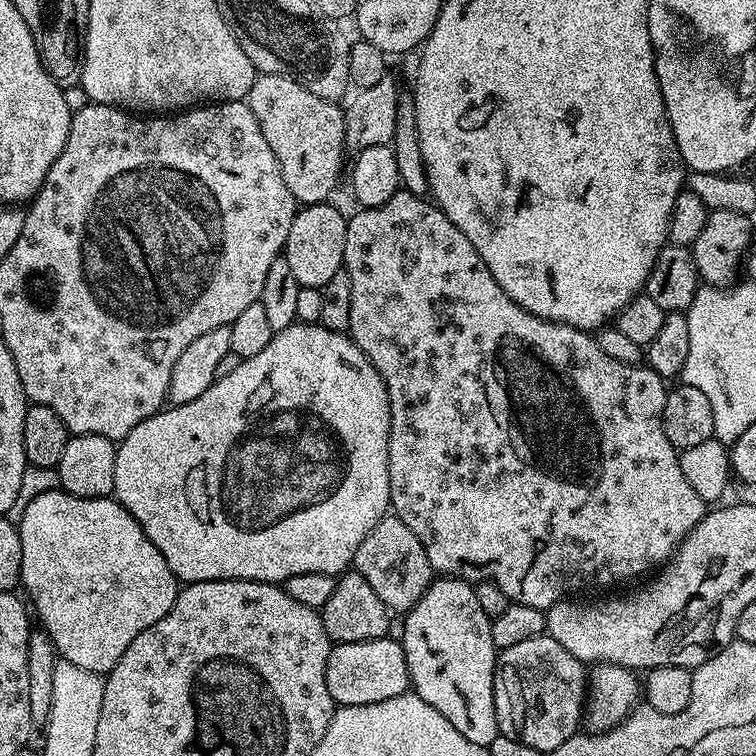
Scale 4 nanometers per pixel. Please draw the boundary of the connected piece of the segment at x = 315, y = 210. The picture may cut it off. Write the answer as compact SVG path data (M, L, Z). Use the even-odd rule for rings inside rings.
M332 202L305 204L297 211L294 222L290 222L282 259L290 262L290 274L298 278L301 288L324 288L343 269L347 225L345 213L340 213Z

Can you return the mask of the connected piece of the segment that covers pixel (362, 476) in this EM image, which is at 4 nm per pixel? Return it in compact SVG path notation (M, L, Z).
M297 322L286 326L286 330L273 332L266 350L254 354L254 358L242 360L227 378L216 378L216 381L199 398L194 398L194 402L165 407L163 410L155 412L150 418L138 422L138 426L134 426L134 430L130 430L130 434L126 434L126 438L116 444L112 490L115 500L136 519L138 526L142 526L146 538L150 538L150 542L154 542L154 546L158 546L162 558L166 558L166 566L170 566L170 570L176 576L177 581L193 584L203 580L261 580L267 584L280 584L285 580L294 578L294 574L330 574L339 577L355 561L358 546L362 546L362 538L366 538L366 534L370 534L370 530L374 530L374 526L378 526L378 522L383 516L389 515L392 503L390 498L390 470L388 469L389 434L390 402L386 394L386 386L382 382L378 370L370 362L370 358L366 358L366 354L362 354L362 350L352 341L351 335L324 328L320 323L302 324Z

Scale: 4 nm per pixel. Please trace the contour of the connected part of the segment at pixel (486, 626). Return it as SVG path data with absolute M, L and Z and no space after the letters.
M455 576L433 579L431 586L416 599L416 604L408 609L403 620L402 643L411 691L422 698L422 702L434 706L434 710L438 710L438 714L442 714L442 718L462 734L462 738L487 748L500 735L494 710L494 670L498 649L492 641L492 621L482 611L475 587Z

